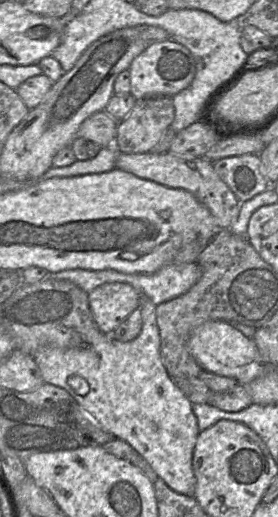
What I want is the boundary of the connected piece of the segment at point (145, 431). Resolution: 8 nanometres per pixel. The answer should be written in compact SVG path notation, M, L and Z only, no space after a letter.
M140 295L139 310L142 329L132 341L121 342L111 335L100 334L96 343L85 340L84 346L40 348L33 355L33 359L45 383L66 390L105 431L133 447L172 490L193 497L196 479L192 469L192 455L200 433L197 418L192 411L193 403L175 385L163 366L156 305L148 297Z

